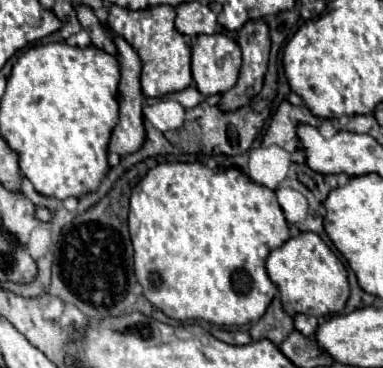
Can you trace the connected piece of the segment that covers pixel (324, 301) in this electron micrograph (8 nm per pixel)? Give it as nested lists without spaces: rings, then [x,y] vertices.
[[[301,232],[297,238],[289,238],[281,248],[275,248],[267,256],[267,274],[279,288],[283,310],[289,316],[313,314],[321,318],[339,314],[349,298],[349,282],[343,262],[315,232]]]

